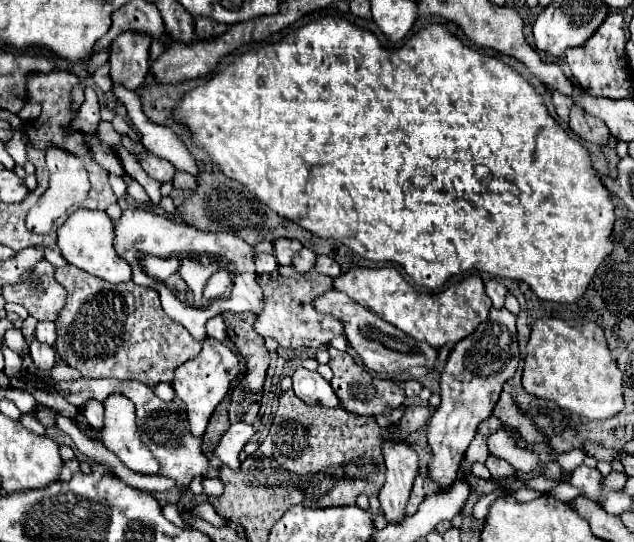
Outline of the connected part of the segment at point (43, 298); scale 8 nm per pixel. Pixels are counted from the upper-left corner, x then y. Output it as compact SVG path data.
M42 259L30 273L30 279L6 285L4 299L22 305L38 321L54 321L66 305L66 293L54 279L54 267Z

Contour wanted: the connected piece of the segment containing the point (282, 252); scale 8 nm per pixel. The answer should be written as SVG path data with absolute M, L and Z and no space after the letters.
M276 239L274 241L274 255L278 265L290 265L292 257L302 249L300 241L290 241L290 239Z

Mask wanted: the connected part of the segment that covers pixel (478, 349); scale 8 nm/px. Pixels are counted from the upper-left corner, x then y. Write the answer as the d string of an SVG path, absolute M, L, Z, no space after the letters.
M490 309L488 321L456 343L446 369L440 375L442 403L428 423L428 445L432 459L428 461L428 475L440 491L450 489L458 479L460 461L476 435L478 425L492 415L492 409L502 393L502 385L514 377L518 369L518 341L516 341L516 317L506 309Z

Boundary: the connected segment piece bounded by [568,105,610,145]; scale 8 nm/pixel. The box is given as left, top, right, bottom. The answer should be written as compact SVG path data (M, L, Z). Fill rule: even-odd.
M572 105L570 109L570 129L582 137L588 143L596 143L596 145L606 145L606 137L610 137L608 127L598 119L598 117L590 117L582 107Z

